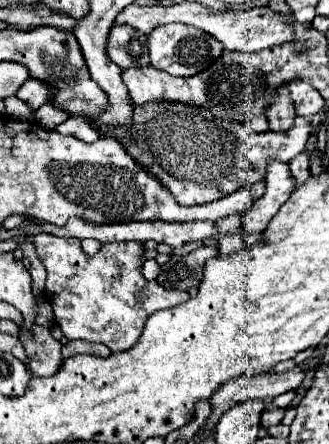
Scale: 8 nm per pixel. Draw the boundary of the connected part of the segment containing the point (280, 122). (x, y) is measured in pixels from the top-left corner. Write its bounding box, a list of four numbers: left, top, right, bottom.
[267,88,295,132]

